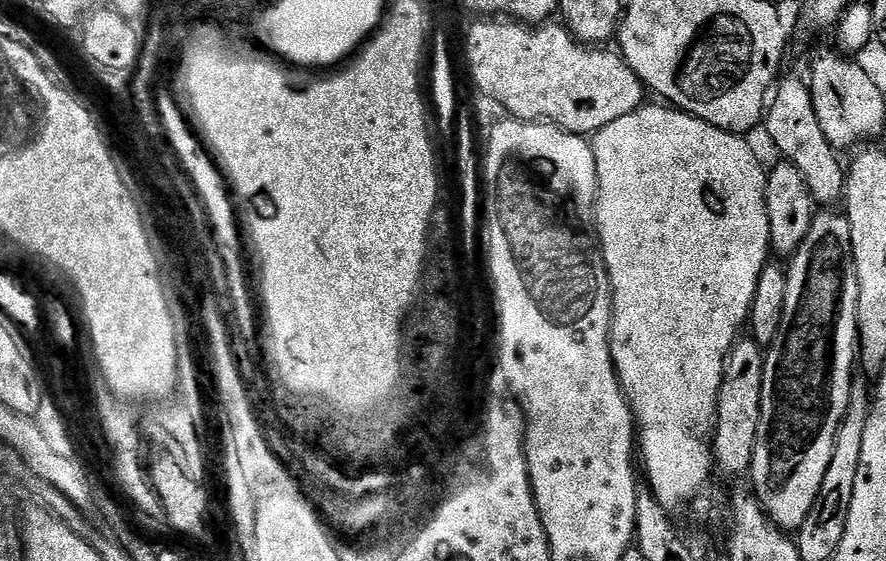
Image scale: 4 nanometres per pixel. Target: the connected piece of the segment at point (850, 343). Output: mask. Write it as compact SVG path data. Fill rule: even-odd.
M820 210L813 215L806 238L802 238L802 246L790 257L787 265L788 281L786 282L786 302L782 306L782 322L778 326L778 334L772 344L767 345L764 358L764 373L762 374L762 402L758 418L758 434L754 442L754 458L750 469L752 488L756 500L762 506L764 513L778 527L785 530L799 530L806 514L810 514L810 506L814 506L814 498L818 498L818 486L822 486L822 478L826 476L826 466L830 466L830 458L834 454L834 438L838 426L848 412L848 399L852 394L854 373L852 366L858 358L858 337L856 334L856 306L858 300L858 280L854 270L854 254L850 242L850 222L847 215L840 210Z

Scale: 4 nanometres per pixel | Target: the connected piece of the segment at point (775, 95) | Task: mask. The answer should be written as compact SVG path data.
M786 76L775 85L766 108L768 136L772 139L773 146L784 155L781 157L792 164L798 174L802 174L802 178L806 178L806 186L817 205L839 205L836 203L839 200L841 203L846 192L845 165L840 165L840 160L836 157L837 149L826 138L826 134L822 134L818 114L814 114L811 87L805 81L803 84L796 76Z

